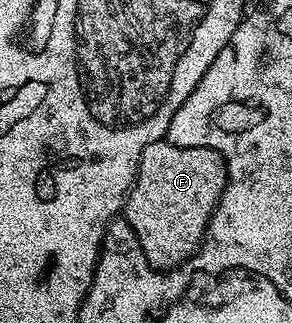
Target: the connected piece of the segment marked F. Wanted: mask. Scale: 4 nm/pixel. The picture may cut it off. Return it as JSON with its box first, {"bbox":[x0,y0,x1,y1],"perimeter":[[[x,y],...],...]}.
{"bbox":[122,139,227,271],"perimeter":[[[165,139],[144,148],[138,174],[126,197],[122,214],[137,236],[145,258],[153,268],[169,271],[190,259],[205,239],[207,224],[226,188],[227,168],[223,156],[210,147],[180,147]]]}

